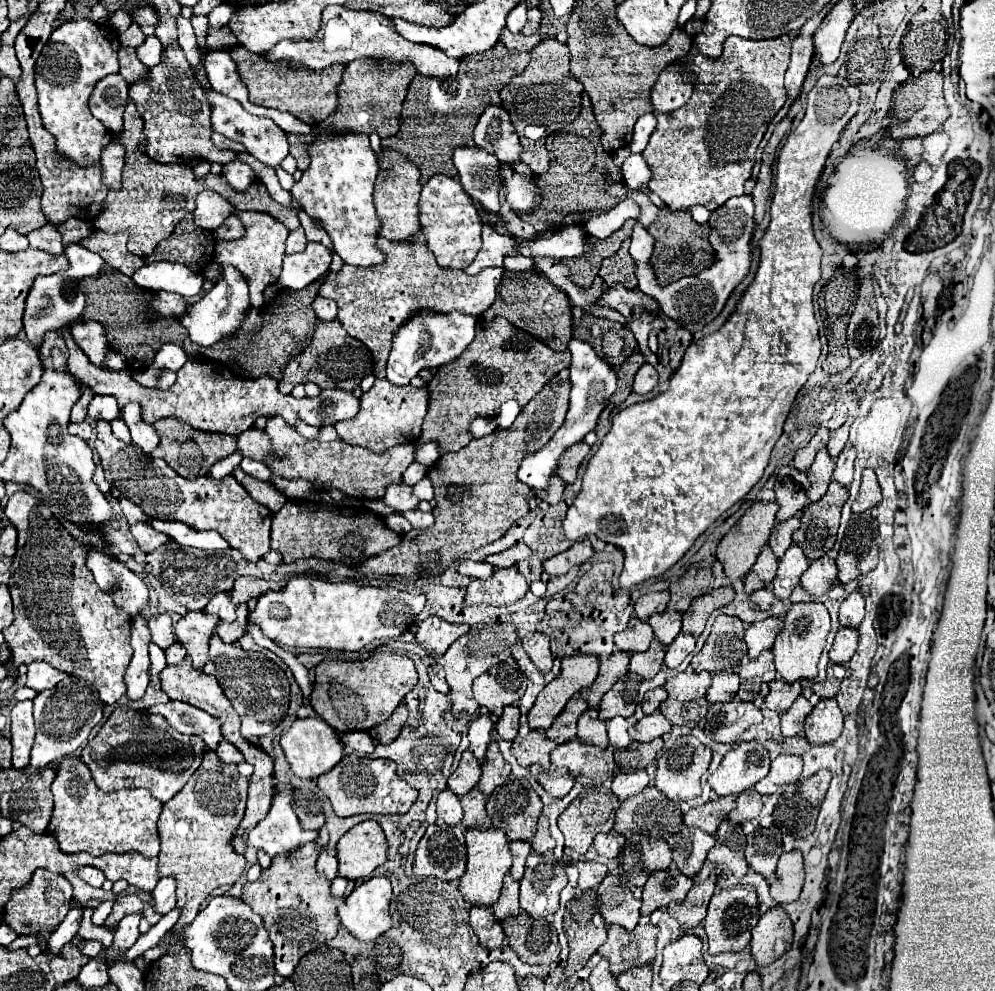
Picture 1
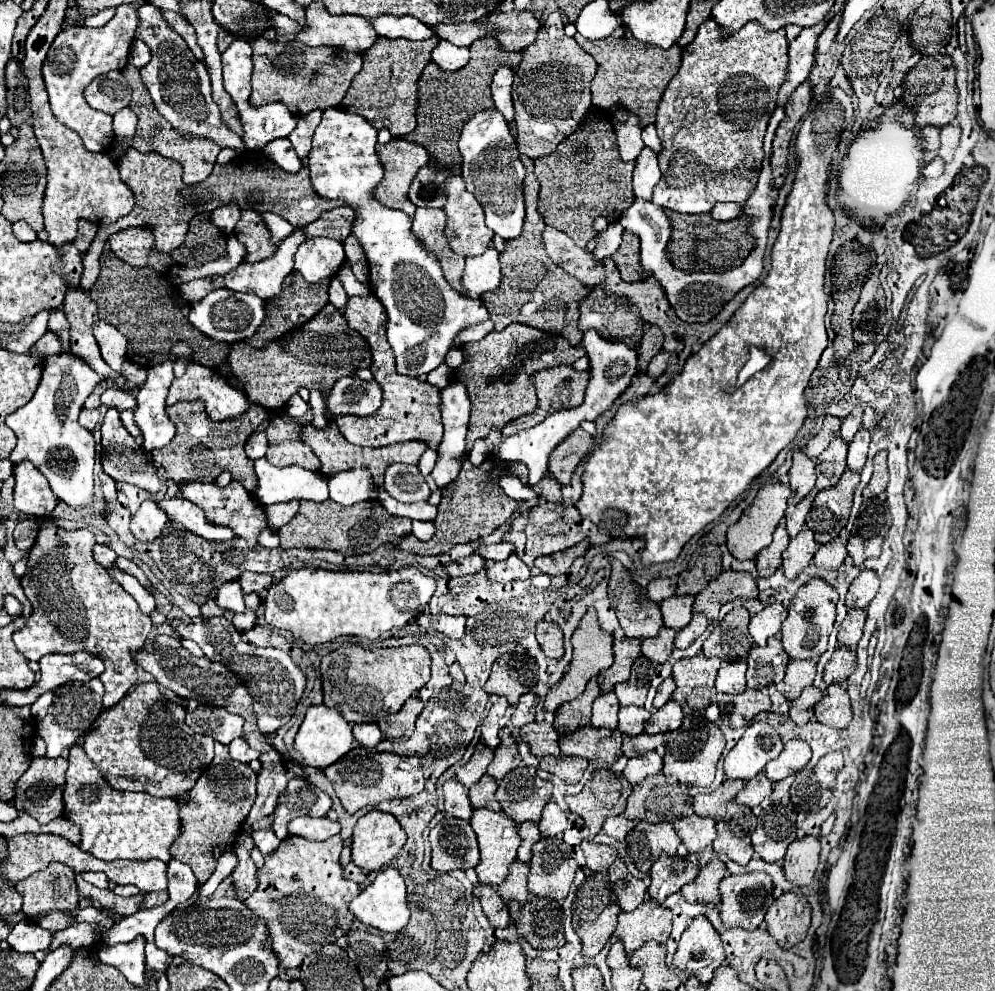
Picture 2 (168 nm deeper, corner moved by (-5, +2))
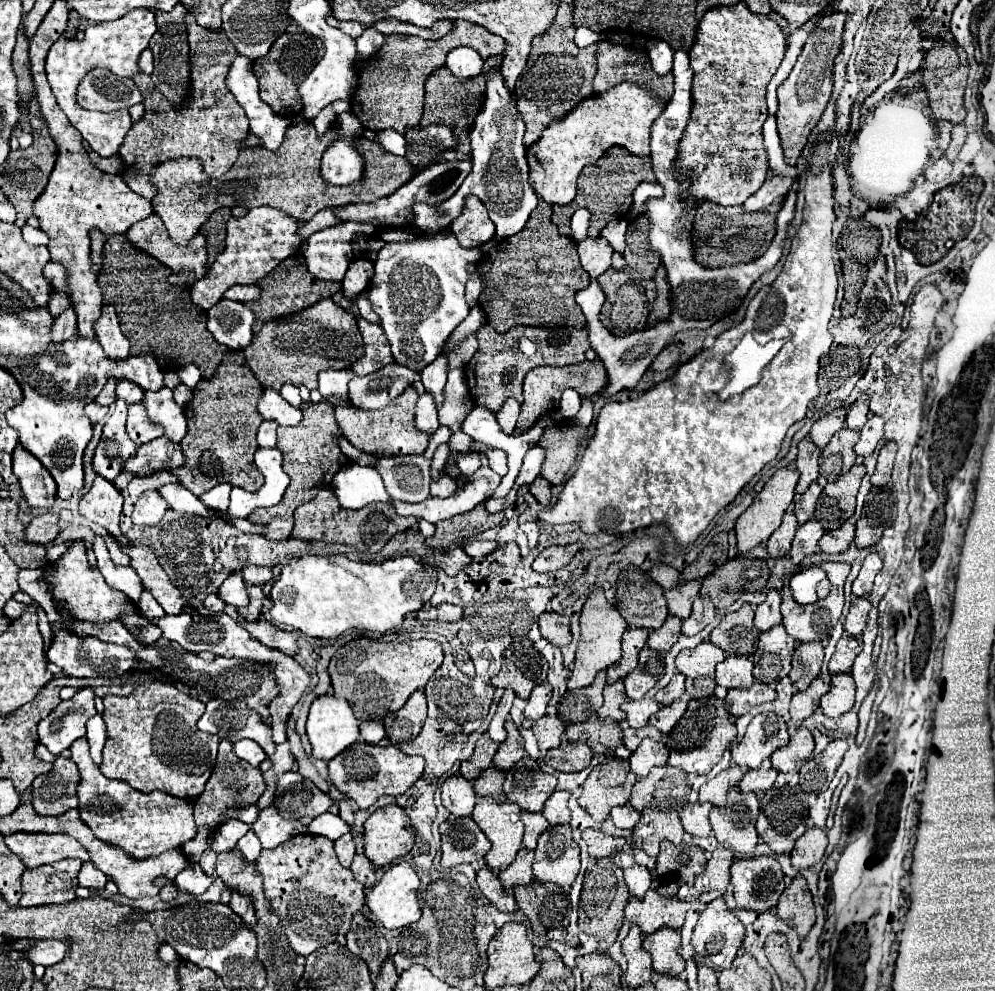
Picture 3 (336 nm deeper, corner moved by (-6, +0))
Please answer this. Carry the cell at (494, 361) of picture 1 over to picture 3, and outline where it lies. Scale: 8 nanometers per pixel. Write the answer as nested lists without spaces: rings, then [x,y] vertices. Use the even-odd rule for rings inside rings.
[[[490,324],[478,330],[478,350],[472,360],[466,364],[464,374],[468,382],[468,392],[474,404],[482,404],[492,412],[498,412],[506,398],[516,398],[522,402],[522,382],[524,376],[538,366],[570,366],[584,360],[586,350],[590,348],[588,330],[582,328],[532,328],[532,326],[514,326],[510,332],[498,334]]]

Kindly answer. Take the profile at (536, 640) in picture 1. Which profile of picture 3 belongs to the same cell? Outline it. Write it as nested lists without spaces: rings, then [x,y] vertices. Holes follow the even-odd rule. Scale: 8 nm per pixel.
[[[542,612],[540,614],[540,632],[542,636],[552,642],[554,646],[568,646],[570,640],[572,640],[572,634],[570,634],[570,620],[568,616],[564,614],[558,614],[558,612]]]

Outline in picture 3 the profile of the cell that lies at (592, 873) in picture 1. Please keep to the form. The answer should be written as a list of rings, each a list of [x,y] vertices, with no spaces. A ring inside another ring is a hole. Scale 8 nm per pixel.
[[[594,828],[584,830],[582,838],[588,844],[590,856],[596,856],[596,858],[600,858],[600,856],[614,856],[626,844],[624,838],[616,838],[616,836],[610,836],[610,834],[606,834],[602,830],[594,830]]]

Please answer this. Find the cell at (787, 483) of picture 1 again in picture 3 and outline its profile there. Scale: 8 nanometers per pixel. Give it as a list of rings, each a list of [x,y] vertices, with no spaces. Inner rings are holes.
[[[810,438],[800,440],[798,458],[796,458],[796,468],[800,472],[800,480],[796,486],[798,494],[802,494],[818,478],[818,458],[820,458],[820,448],[814,446]]]

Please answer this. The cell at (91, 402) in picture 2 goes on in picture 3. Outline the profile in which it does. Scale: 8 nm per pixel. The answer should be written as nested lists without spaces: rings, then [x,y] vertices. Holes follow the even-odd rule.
[[[110,378],[110,380],[104,384],[102,392],[98,394],[96,402],[98,402],[98,404],[102,404],[102,406],[110,406],[110,404],[116,400],[116,394],[114,394],[116,384],[118,384],[118,380],[116,380],[116,378]]]

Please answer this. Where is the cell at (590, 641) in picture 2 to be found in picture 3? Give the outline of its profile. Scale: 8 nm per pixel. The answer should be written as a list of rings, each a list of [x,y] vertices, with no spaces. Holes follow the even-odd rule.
[[[596,588],[588,596],[588,600],[586,600],[586,604],[582,608],[582,614],[580,614],[580,642],[578,642],[576,664],[574,664],[570,682],[568,682],[568,690],[576,690],[576,688],[590,686],[592,680],[596,678],[596,674],[600,670],[606,670],[608,666],[612,666],[620,658],[620,654],[622,654],[620,640],[622,640],[622,634],[626,632],[626,628],[628,628],[626,620],[606,600],[604,590],[602,588]]]

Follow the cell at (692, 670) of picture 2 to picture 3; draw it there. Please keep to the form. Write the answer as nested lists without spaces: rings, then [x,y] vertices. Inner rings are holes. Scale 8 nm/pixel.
[[[704,640],[692,650],[682,650],[676,656],[676,668],[686,676],[686,694],[690,698],[712,696],[716,688],[714,668],[724,660],[724,652]]]

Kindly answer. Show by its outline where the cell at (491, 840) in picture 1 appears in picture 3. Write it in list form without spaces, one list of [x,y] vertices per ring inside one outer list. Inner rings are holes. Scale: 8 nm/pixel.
[[[476,798],[472,818],[492,842],[486,854],[486,866],[494,872],[510,866],[516,852],[522,848],[524,826],[520,820],[520,806],[510,800],[496,802],[494,798]]]

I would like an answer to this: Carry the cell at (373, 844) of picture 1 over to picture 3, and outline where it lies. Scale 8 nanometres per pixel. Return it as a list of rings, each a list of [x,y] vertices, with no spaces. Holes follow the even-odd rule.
[[[388,804],[384,808],[378,808],[364,824],[364,854],[372,860],[374,866],[388,866],[396,858],[406,856],[416,840],[416,832],[412,828],[410,818],[398,804]]]

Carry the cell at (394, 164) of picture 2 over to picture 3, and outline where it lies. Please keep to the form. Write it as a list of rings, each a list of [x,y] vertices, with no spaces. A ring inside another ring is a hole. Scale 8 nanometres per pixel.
[[[302,122],[296,126],[292,124],[286,128],[286,138],[278,150],[262,150],[260,146],[242,148],[234,168],[228,170],[222,178],[216,178],[214,186],[192,182],[192,178],[208,178],[198,158],[178,158],[164,162],[152,170],[154,174],[150,174],[152,182],[158,188],[152,200],[152,208],[166,224],[170,238],[176,244],[188,244],[190,238],[198,232],[198,228],[210,218],[210,214],[222,206],[242,206],[248,210],[258,206],[274,206],[298,218],[300,222],[306,222],[322,208],[374,202],[378,198],[390,196],[394,194],[394,190],[398,190],[404,182],[412,178],[414,170],[406,162],[406,158],[394,156],[382,150],[376,142],[360,136],[354,140],[354,146],[364,158],[362,180],[352,182],[348,186],[328,186],[328,182],[324,182],[320,176],[320,160],[324,150],[328,150],[338,136],[338,126],[330,126],[322,136],[318,136],[312,122]]]

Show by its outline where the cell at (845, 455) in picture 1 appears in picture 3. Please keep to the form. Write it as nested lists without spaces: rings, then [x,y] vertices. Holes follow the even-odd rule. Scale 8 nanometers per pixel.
[[[872,414],[866,422],[866,426],[860,430],[860,440],[854,446],[858,456],[870,456],[878,444],[878,440],[882,438],[882,428],[884,428],[884,420],[876,414]]]

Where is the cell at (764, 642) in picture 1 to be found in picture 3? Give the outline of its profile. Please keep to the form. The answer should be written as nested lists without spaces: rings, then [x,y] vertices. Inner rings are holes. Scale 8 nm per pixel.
[[[768,590],[766,600],[762,604],[758,604],[756,608],[756,616],[754,616],[754,626],[760,632],[770,630],[772,626],[782,622],[782,614],[780,614],[780,594],[778,590]]]

